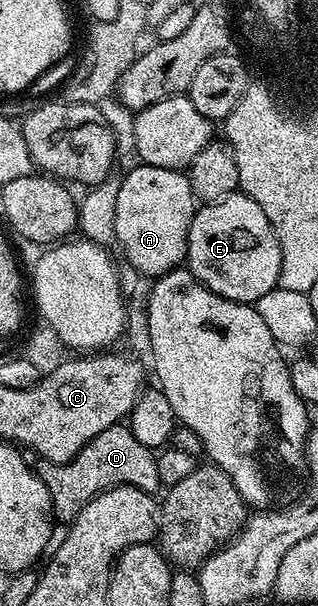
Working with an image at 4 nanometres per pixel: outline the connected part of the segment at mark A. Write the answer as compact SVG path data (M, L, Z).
M137 165L121 176L117 194L115 237L139 276L157 277L177 271L186 263L188 229L196 210L192 185L185 174L172 169Z

